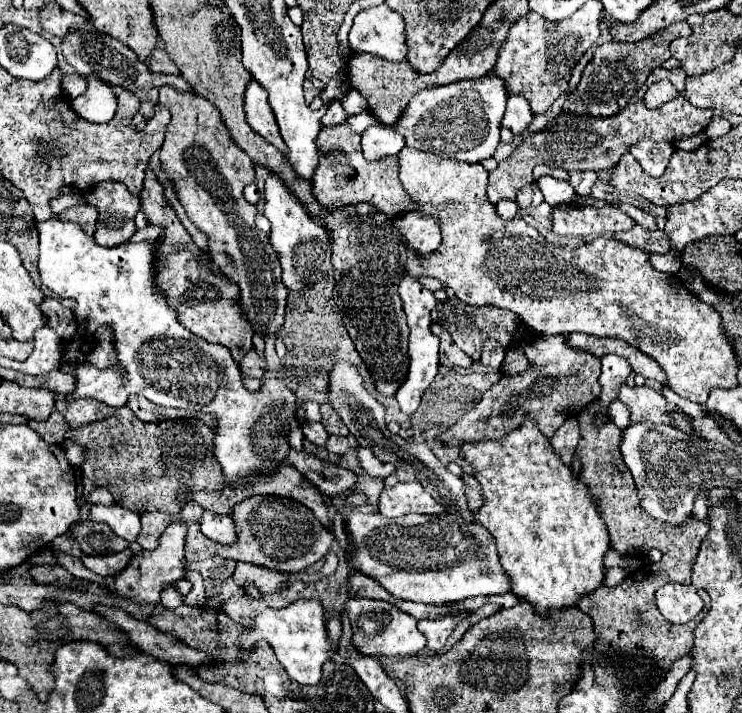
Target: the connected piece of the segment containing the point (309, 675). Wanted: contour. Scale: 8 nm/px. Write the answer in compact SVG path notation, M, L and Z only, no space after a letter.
M299 600L297 604L281 610L265 608L255 616L255 622L249 628L249 632L239 638L240 648L255 650L257 642L261 642L261 632L267 632L267 644L275 650L275 656L287 670L287 674L291 674L291 678L297 680L299 684L315 686L321 680L323 664L337 656L337 648L331 646L327 638L325 616L319 600Z

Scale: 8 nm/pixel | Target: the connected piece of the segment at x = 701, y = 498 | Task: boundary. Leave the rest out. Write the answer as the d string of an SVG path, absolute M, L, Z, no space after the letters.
M701 492L695 500L695 508L693 508L693 514L697 520L703 520L707 516L707 492Z

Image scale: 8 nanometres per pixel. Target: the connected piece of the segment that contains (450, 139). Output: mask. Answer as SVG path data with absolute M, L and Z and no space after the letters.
M485 74L475 80L459 80L417 92L395 128L405 136L409 148L427 150L463 162L481 162L491 158L499 144L505 102L505 80L495 74Z

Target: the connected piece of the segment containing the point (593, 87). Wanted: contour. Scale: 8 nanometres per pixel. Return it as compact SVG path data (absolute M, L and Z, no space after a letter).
M677 22L677 24L667 26L667 30L661 30L653 38L647 38L637 44L627 44L627 42L601 44L595 50L591 62L585 66L577 88L567 94L563 110L571 110L571 114L595 114L599 118L607 118L607 116L623 110L623 106L627 106L631 94L635 94L635 90L639 90L639 86L643 86L643 82L647 80L651 70L659 68L665 60L671 58L669 44L675 38L689 36L689 34L691 34L689 24Z

